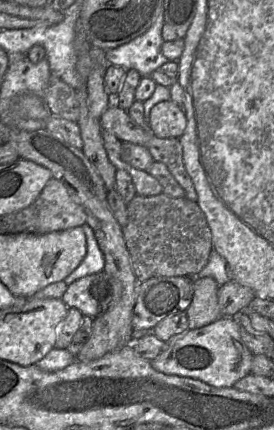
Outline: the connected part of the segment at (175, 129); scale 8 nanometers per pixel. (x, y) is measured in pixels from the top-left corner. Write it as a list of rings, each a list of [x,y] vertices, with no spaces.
[[[162,101],[155,104],[148,116],[153,135],[159,138],[180,138],[187,126],[183,107],[174,101]]]

